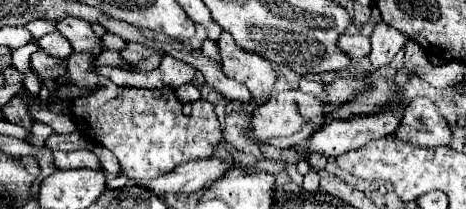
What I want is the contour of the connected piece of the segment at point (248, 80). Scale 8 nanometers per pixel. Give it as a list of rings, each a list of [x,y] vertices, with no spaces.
[[[227,31],[221,33],[217,47],[221,51],[223,73],[229,79],[235,79],[237,83],[245,85],[251,91],[253,99],[259,105],[263,105],[269,99],[273,85],[277,81],[277,73],[271,67],[271,63],[259,55],[237,49],[233,37]]]

